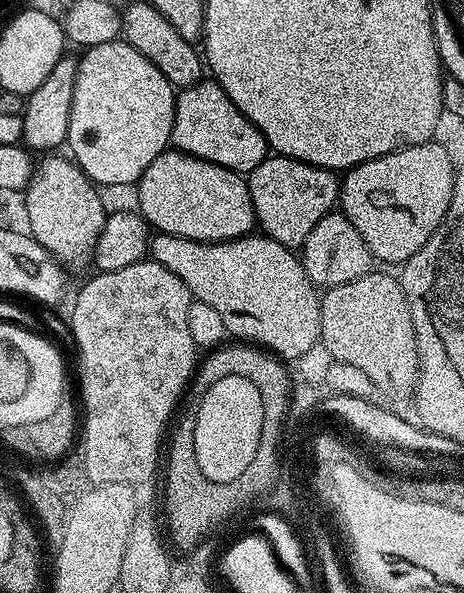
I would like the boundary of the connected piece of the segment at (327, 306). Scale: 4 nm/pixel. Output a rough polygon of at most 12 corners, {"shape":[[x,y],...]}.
{"shape":[[401,279],[325,289],[321,344],[409,397],[418,347]]}

